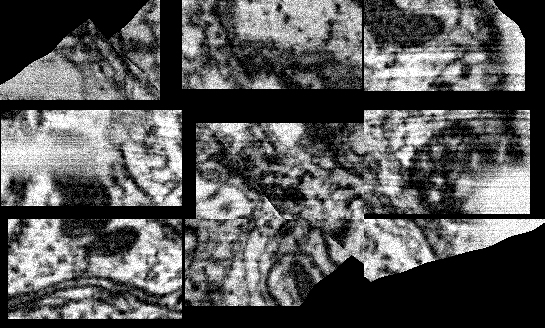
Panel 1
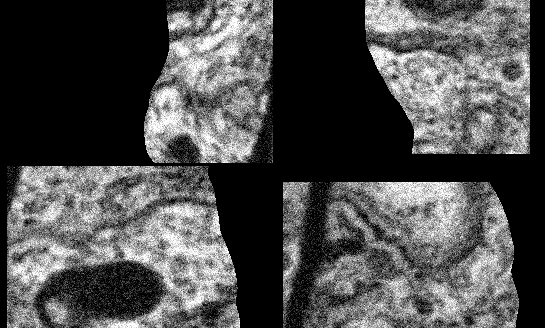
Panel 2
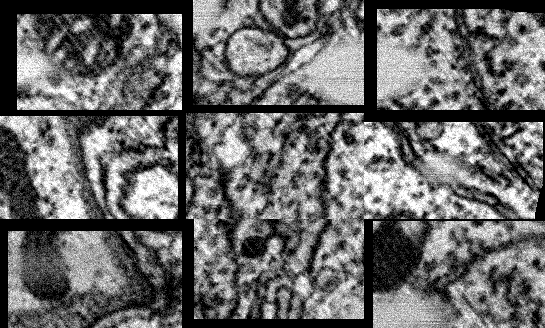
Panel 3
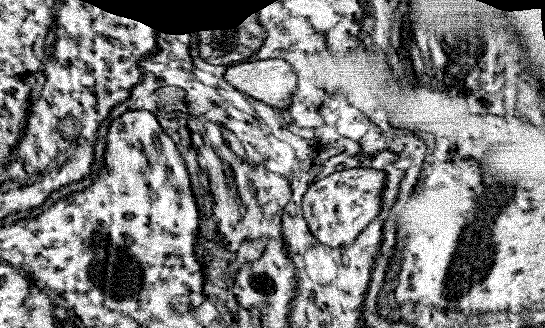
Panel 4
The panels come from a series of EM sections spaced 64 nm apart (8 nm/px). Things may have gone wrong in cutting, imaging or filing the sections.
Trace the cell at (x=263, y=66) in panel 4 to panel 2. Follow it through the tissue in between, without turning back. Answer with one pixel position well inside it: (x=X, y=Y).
(x=482, y=129)

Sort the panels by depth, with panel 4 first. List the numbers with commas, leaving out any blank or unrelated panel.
4, 3, 2, 1

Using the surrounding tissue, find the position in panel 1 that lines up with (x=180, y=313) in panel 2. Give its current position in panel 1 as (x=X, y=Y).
(x=29, y=131)

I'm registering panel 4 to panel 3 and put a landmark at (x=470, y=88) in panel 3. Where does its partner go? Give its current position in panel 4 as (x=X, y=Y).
(x=40, y=90)

